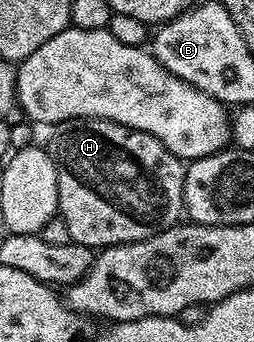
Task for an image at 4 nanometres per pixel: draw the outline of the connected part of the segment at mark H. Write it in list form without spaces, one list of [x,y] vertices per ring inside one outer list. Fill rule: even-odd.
[[[70,120],[53,136],[51,155],[57,167],[57,211],[67,222],[74,244],[94,250],[151,238],[182,219],[185,206],[186,165],[159,138],[110,120]]]

